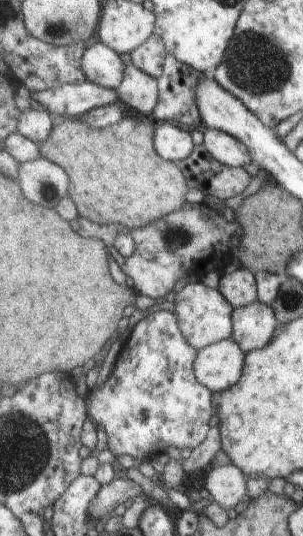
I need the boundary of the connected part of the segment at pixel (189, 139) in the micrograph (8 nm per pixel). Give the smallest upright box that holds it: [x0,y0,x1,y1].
[157,123,198,162]

